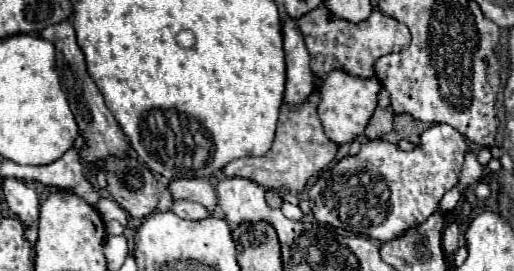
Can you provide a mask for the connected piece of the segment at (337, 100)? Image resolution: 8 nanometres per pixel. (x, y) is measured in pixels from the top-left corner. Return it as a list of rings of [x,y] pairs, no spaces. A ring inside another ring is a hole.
[[[334,69],[328,73],[328,77],[324,81],[324,89],[322,89],[322,101],[318,105],[318,115],[322,119],[326,135],[334,143],[342,145],[364,133],[364,127],[376,109],[376,97],[378,97],[380,87],[382,85],[376,77],[362,79],[362,77],[350,75],[342,69]]]

